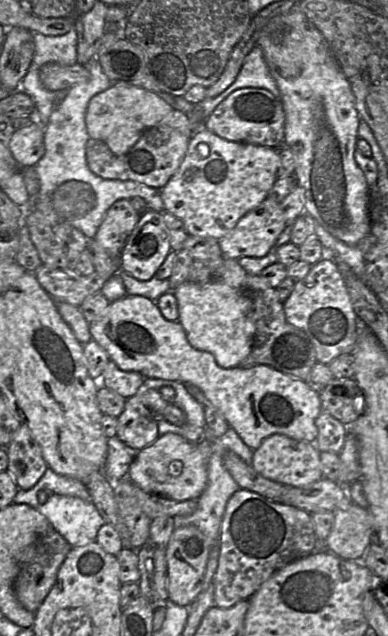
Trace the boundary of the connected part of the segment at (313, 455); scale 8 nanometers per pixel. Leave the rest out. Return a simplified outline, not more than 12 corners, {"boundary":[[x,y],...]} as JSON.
{"boundary":[[276,433],[253,451],[267,479],[301,487],[324,477],[315,443]]}

